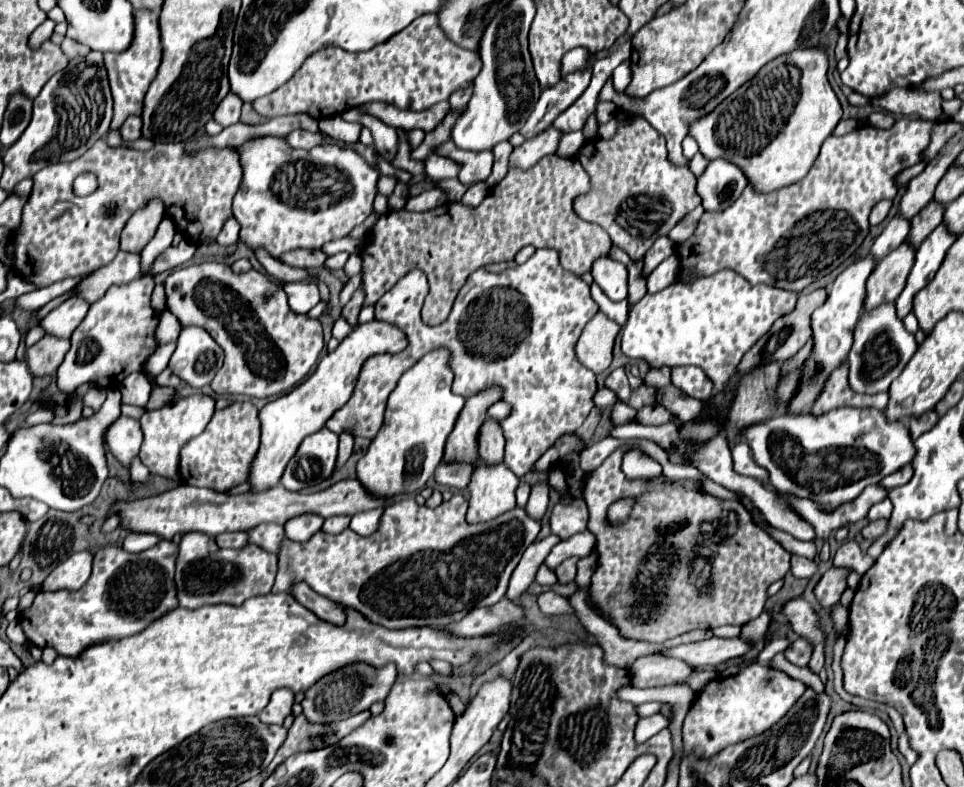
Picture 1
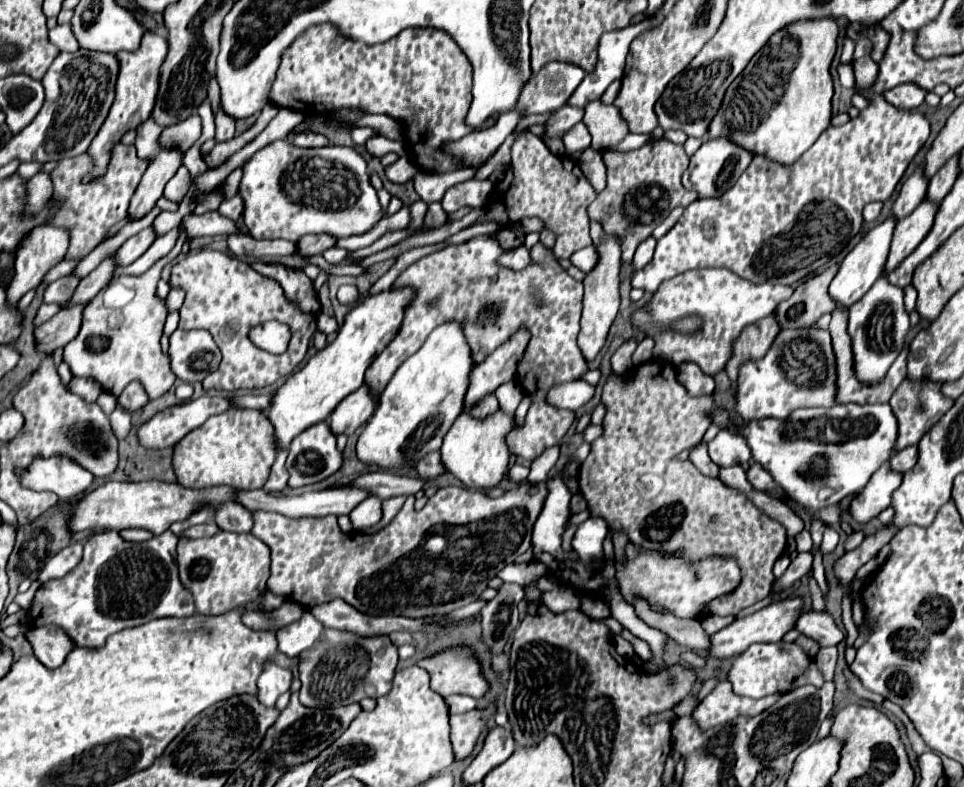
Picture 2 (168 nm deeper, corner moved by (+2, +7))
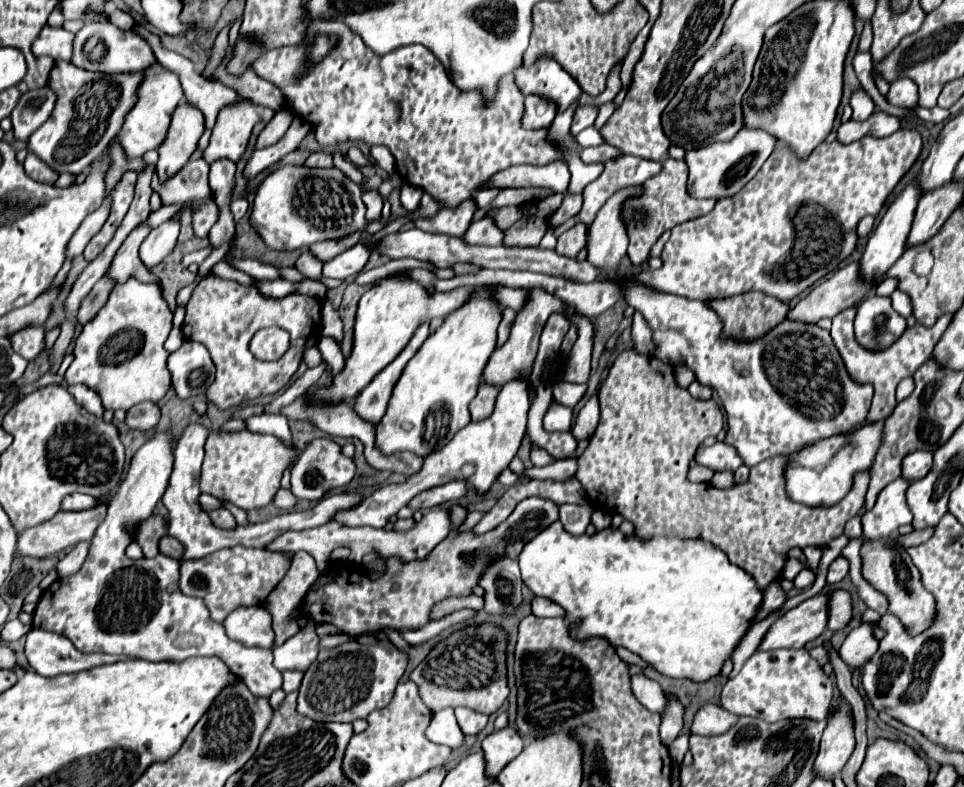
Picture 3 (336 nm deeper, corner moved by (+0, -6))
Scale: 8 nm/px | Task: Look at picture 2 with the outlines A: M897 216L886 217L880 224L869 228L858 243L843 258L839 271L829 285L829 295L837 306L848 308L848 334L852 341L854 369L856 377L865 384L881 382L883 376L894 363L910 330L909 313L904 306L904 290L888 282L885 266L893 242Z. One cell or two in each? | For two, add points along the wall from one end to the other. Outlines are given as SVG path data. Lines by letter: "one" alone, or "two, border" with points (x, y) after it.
A: two, border (884, 276), (879, 278), (860, 298), (847, 307)

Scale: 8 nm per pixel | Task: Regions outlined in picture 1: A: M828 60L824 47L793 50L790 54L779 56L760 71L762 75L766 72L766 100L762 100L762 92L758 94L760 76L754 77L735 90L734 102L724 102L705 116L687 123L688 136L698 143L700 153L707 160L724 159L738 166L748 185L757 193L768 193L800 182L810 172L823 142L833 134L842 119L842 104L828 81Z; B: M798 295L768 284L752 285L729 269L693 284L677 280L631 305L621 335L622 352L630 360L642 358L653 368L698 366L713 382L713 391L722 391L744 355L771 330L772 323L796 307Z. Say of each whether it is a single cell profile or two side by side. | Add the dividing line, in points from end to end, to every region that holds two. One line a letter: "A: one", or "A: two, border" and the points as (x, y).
A: one
B: one

